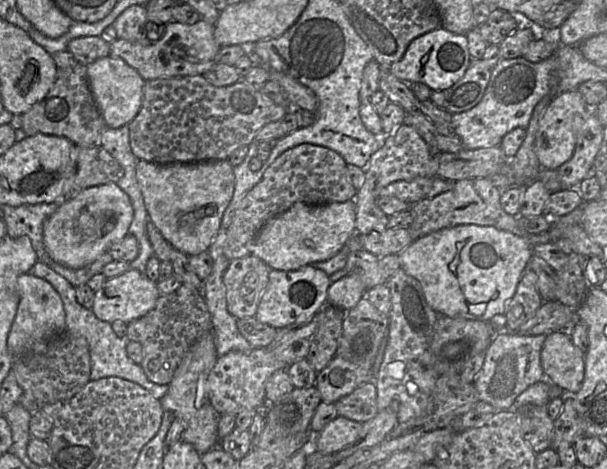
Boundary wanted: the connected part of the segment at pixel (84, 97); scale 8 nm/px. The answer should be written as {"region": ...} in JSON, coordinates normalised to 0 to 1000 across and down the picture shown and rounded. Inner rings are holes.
{"region":[[[130,132],[119,143],[94,145],[89,177],[77,200],[66,215],[53,224],[46,237],[35,243],[35,247],[35,273],[44,290],[54,290],[61,284],[92,288],[110,294],[124,311],[135,313],[165,311],[166,286],[175,271],[173,258],[160,230],[145,179],[143,143]]]}

